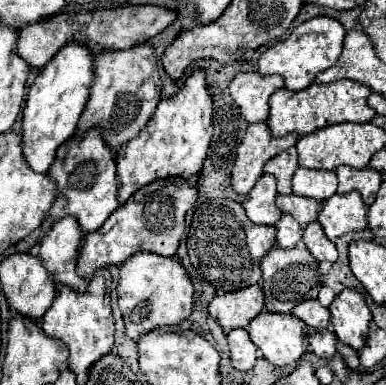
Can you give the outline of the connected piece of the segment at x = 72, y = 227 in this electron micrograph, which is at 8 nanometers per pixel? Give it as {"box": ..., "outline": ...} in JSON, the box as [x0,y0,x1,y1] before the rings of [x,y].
{"box":[38,216,88,292],"outline":[[[66,216],[66,218],[58,220],[58,222],[52,226],[50,234],[40,242],[40,250],[38,250],[40,254],[38,254],[38,258],[40,258],[42,266],[52,274],[52,278],[54,278],[54,282],[56,282],[58,286],[68,286],[68,288],[72,288],[72,290],[76,290],[76,292],[86,292],[88,280],[80,278],[80,276],[74,272],[80,242],[82,242],[82,234],[80,234],[80,230],[78,230],[78,222],[76,222],[72,216]]]}

